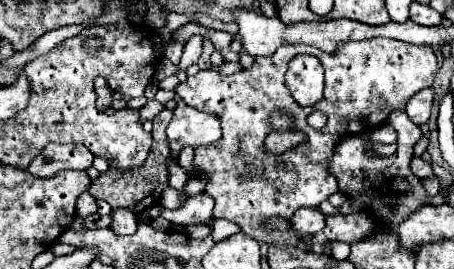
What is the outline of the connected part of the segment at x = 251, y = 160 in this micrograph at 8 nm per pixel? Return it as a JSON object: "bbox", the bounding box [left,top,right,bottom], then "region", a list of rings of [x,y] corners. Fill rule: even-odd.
{"bbox":[174,38,438,248],"region":[[[374,38],[338,44],[334,54],[302,44],[282,46],[272,56],[254,58],[250,70],[242,70],[232,76],[220,76],[214,70],[200,70],[196,76],[178,84],[174,92],[188,106],[210,112],[222,120],[220,142],[208,148],[196,148],[194,156],[194,164],[200,168],[200,174],[208,176],[206,192],[216,200],[214,216],[238,224],[244,234],[266,244],[274,244],[278,248],[298,246],[298,236],[294,232],[268,234],[262,230],[262,220],[274,214],[290,220],[294,210],[302,206],[318,206],[322,200],[328,200],[330,194],[338,192],[336,178],[326,172],[326,160],[332,156],[334,146],[350,134],[356,136],[382,126],[394,108],[404,108],[410,96],[432,86],[436,72],[438,60],[432,46]],[[296,54],[312,54],[324,66],[324,98],[314,106],[302,108],[292,96],[288,96],[288,88],[284,86],[288,62]],[[274,110],[290,112],[294,116],[294,128],[306,132],[306,142],[294,146],[282,156],[266,154],[262,148],[264,138],[270,134],[268,118]],[[314,110],[320,110],[328,118],[326,126],[320,130],[306,122]]]}

